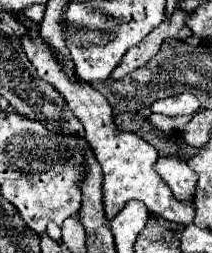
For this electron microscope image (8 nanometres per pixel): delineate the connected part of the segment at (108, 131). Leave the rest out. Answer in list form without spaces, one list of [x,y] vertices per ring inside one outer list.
[[[26,28],[26,34],[20,36],[20,46],[26,52],[28,60],[32,62],[32,66],[36,68],[38,76],[42,80],[46,80],[48,84],[52,84],[64,96],[68,108],[82,122],[84,132],[86,132],[86,140],[90,142],[94,156],[100,162],[102,172],[104,172],[102,194],[104,194],[106,218],[112,220],[120,212],[120,208],[124,208],[126,200],[140,200],[140,202],[146,204],[146,208],[152,214],[162,216],[164,220],[178,222],[178,224],[184,224],[184,226],[192,224],[194,206],[192,204],[180,204],[178,200],[174,200],[174,194],[170,192],[170,188],[154,172],[154,160],[158,158],[156,148],[150,146],[148,142],[144,142],[136,134],[126,134],[126,132],[116,130],[116,126],[112,122],[112,108],[106,102],[106,98],[98,90],[94,90],[90,84],[80,80],[78,76],[74,76],[74,78],[66,76],[60,60],[56,58],[56,52],[46,44],[46,40],[40,36],[38,30]]]

